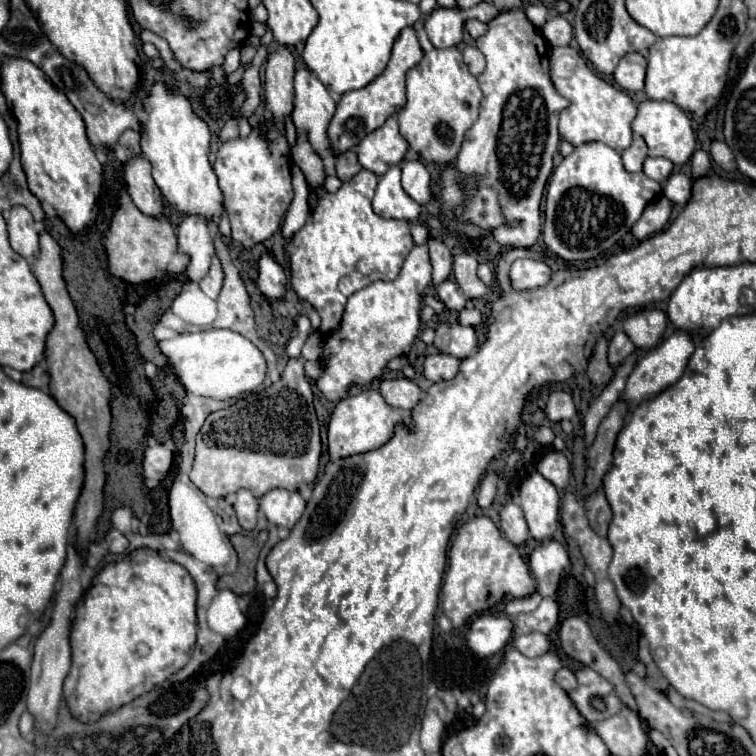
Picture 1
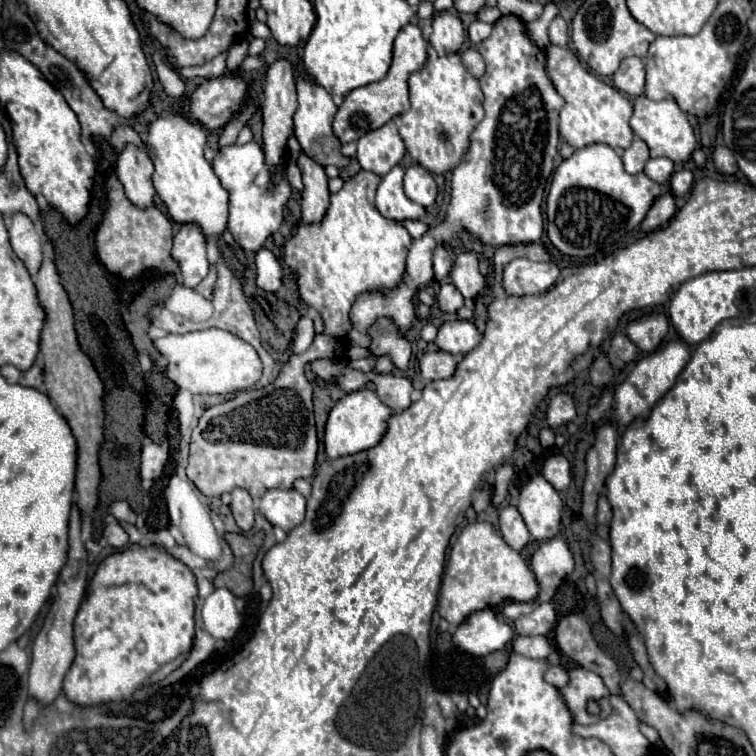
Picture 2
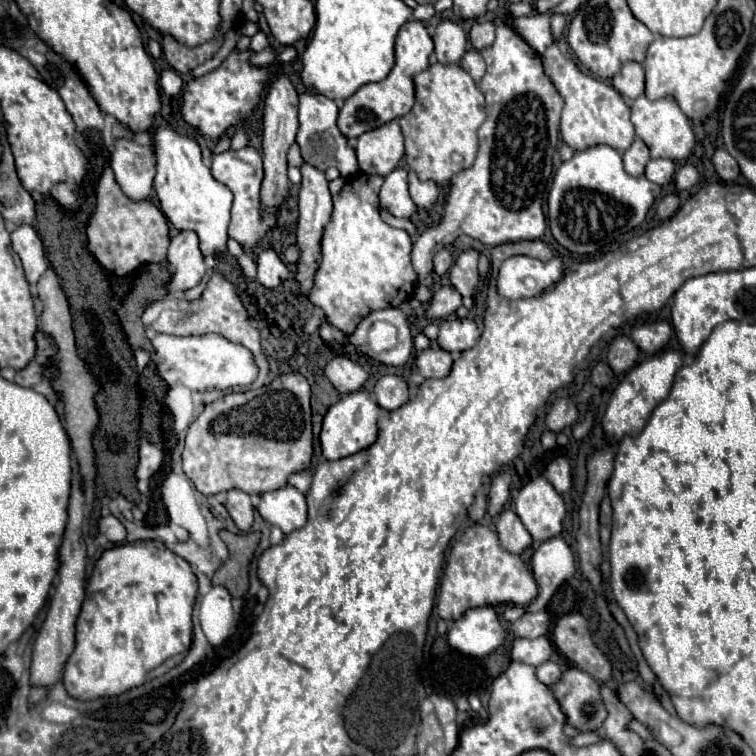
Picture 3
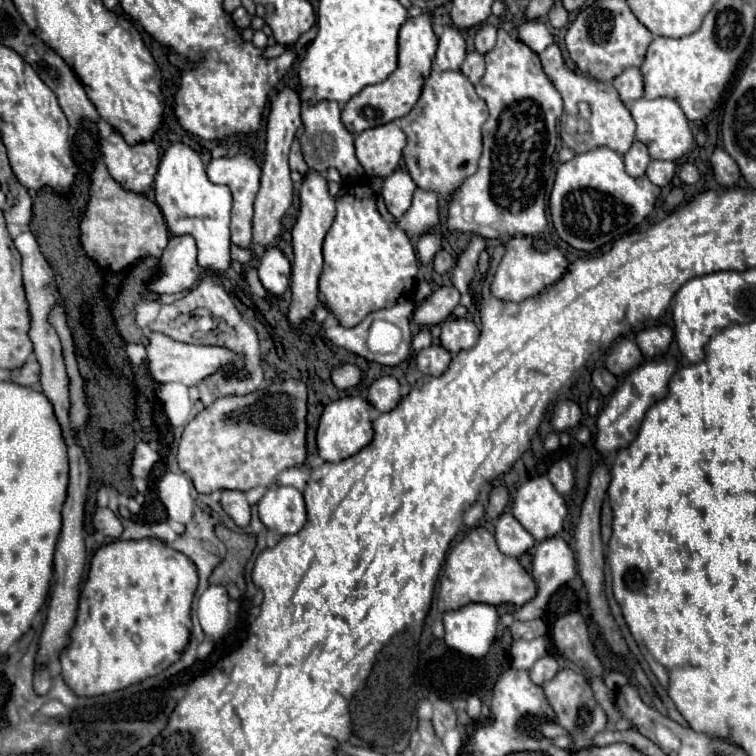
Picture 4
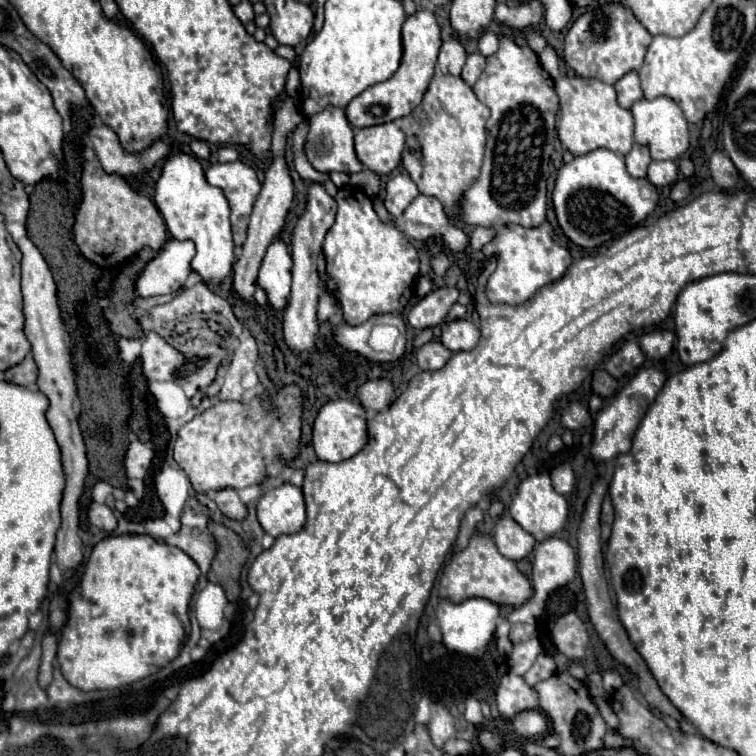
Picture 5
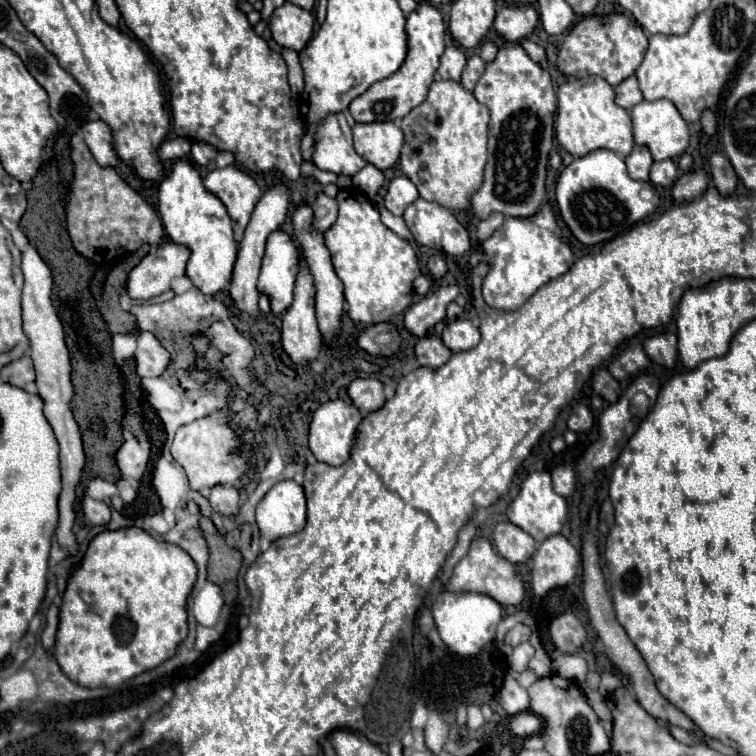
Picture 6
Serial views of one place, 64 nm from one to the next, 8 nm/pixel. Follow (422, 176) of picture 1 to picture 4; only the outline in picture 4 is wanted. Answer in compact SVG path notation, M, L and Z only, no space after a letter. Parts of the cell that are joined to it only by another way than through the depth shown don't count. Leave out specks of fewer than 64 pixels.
M416 188L412 208L400 218L398 226L408 234L424 234L438 226L438 196L432 190Z

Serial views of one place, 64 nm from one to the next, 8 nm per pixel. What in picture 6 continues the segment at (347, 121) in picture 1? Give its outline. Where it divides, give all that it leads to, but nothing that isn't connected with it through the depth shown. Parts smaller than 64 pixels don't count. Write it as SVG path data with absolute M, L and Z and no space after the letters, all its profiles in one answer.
M420 2L418 8L406 20L408 52L406 52L404 64L398 68L398 72L394 72L386 80L372 84L372 88L368 88L368 92L364 92L356 100L352 100L348 110L354 118L354 122L370 124L370 122L388 122L388 120L404 118L412 108L422 104L426 100L428 88L434 80L434 72L440 62L440 52L444 52L444 46L446 46L444 32L446 32L446 26L442 22L442 14L432 4Z

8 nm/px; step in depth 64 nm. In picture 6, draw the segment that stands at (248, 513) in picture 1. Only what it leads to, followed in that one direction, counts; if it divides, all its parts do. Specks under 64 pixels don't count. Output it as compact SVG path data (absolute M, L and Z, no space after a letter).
M214 486L208 500L212 508L224 516L238 514L238 490L234 486Z

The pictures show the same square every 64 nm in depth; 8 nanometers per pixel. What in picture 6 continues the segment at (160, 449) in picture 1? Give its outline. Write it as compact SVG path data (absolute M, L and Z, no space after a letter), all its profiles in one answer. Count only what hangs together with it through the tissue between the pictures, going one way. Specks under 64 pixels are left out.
M126 434L124 444L116 452L116 462L118 462L118 468L122 472L122 478L140 480L146 466L148 466L148 458L150 458L150 452L144 450L134 436Z

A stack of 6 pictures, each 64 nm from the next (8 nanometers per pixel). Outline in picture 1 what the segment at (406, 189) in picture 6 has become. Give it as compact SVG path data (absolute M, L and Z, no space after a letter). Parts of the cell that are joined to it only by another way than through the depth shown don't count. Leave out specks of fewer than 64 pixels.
M392 166L380 180L372 200L372 208L382 218L416 220L420 217L420 206L404 192L400 184L400 168Z

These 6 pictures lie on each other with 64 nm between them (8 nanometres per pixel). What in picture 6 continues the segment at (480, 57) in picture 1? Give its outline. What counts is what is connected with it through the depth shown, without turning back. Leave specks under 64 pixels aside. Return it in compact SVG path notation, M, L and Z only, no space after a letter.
M478 54L470 56L470 58L468 58L468 64L466 64L464 72L462 72L462 86L468 88L468 90L474 90L474 84L476 84L476 80L482 76L484 66L486 66L486 62L484 62Z

